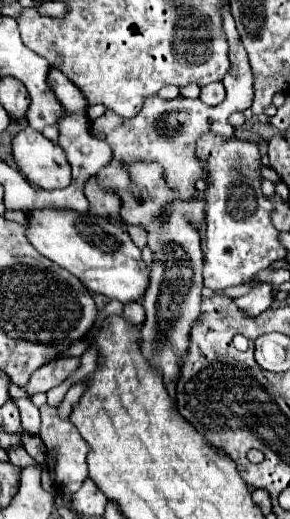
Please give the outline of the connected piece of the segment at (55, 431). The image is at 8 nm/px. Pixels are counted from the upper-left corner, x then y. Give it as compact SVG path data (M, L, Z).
M44 404L40 406L40 414L42 414L40 438L46 442L48 450L56 450L58 454L54 468L58 486L56 490L62 496L70 496L88 478L88 466L86 466L88 444L80 438L70 420L62 420L56 414L56 408Z

